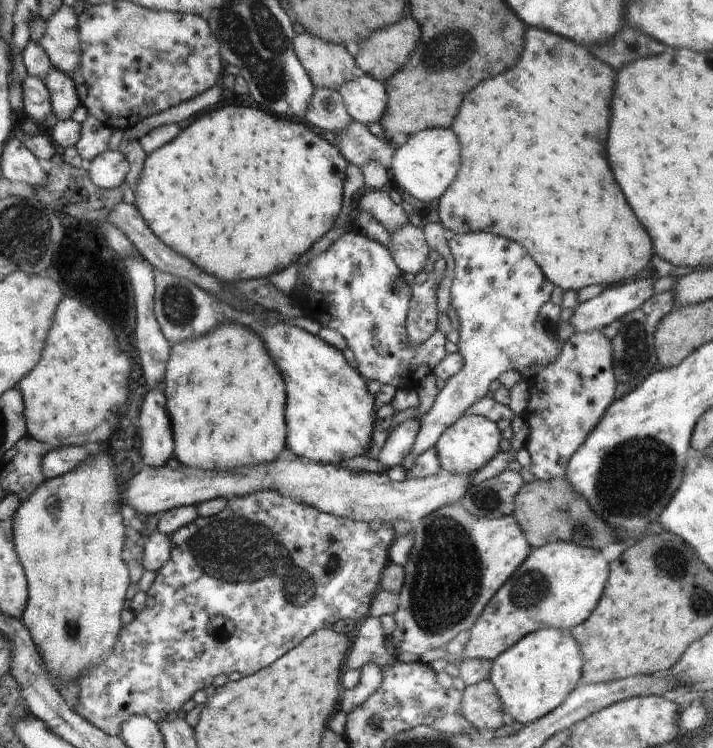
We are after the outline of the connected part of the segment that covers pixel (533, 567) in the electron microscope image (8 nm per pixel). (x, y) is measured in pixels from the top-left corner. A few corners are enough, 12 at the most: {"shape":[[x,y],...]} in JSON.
{"shape":[[532,549],[470,628],[462,658],[493,660],[538,629],[588,620],[600,550]]}

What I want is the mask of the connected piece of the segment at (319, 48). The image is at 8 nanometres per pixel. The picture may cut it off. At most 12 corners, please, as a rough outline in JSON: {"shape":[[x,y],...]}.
{"shape":[[308,32],[293,50],[314,88],[339,87],[358,68],[344,46]]}

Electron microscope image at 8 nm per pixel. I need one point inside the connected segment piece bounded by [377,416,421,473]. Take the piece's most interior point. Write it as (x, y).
(399, 442)

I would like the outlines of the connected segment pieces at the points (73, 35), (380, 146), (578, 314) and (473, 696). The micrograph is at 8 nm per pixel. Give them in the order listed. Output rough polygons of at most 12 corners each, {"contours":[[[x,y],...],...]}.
{"contours":[[[74,8],[48,18],[40,45],[68,78],[82,56]],[[352,120],[335,135],[349,164],[390,170],[396,149]],[[652,279],[610,286],[579,304],[575,333],[603,330],[653,296]],[[490,680],[467,686],[461,713],[478,732],[504,725]]]}

